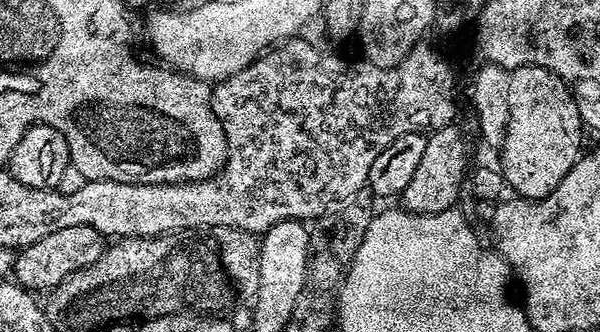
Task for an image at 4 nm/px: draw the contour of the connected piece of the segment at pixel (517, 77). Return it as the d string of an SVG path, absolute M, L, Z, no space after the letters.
M515 67L510 70L509 80L509 120L505 139L501 142L499 154L501 163L499 170L505 178L508 190L522 199L542 199L547 197L567 177L567 173L576 165L583 154L581 148L581 131L583 124L579 117L579 109L573 100L573 92L566 80L560 79L554 71L546 67Z

